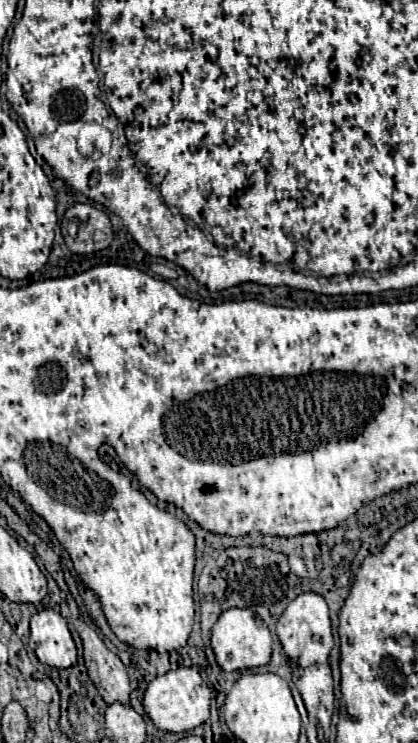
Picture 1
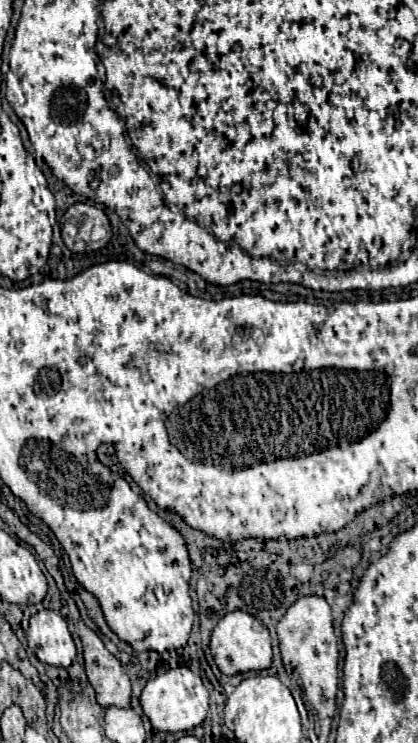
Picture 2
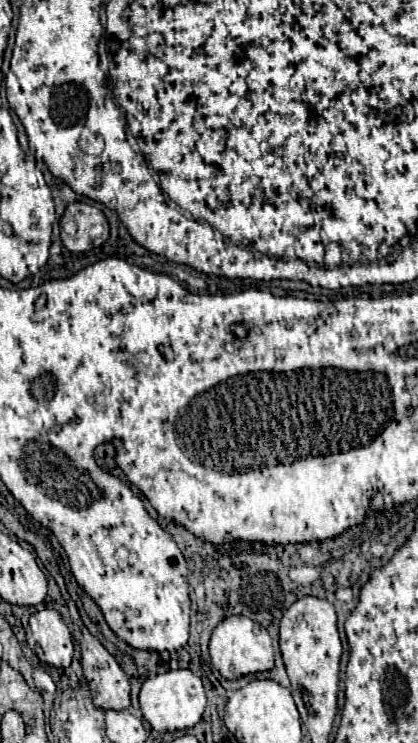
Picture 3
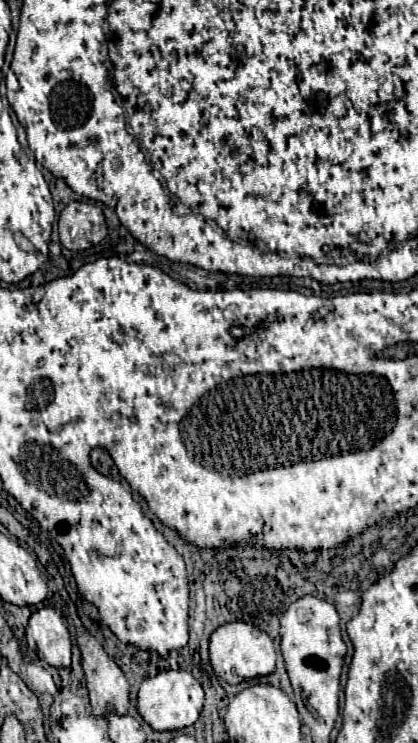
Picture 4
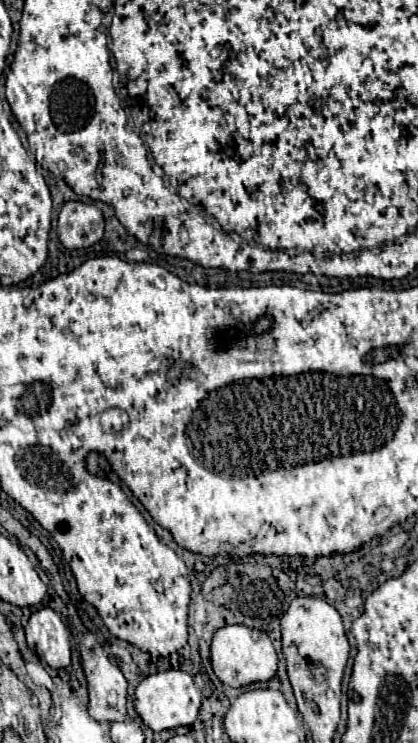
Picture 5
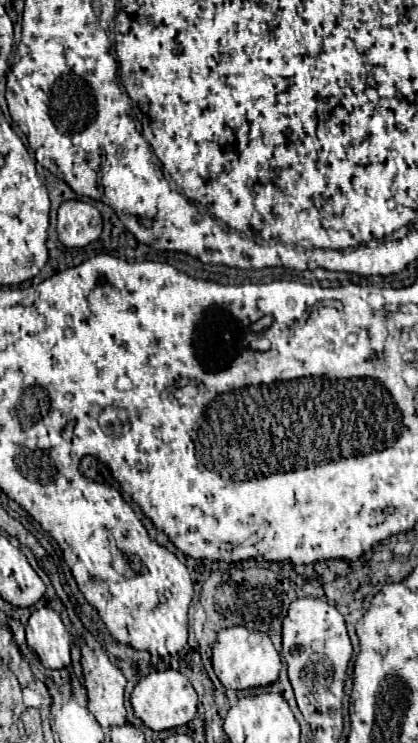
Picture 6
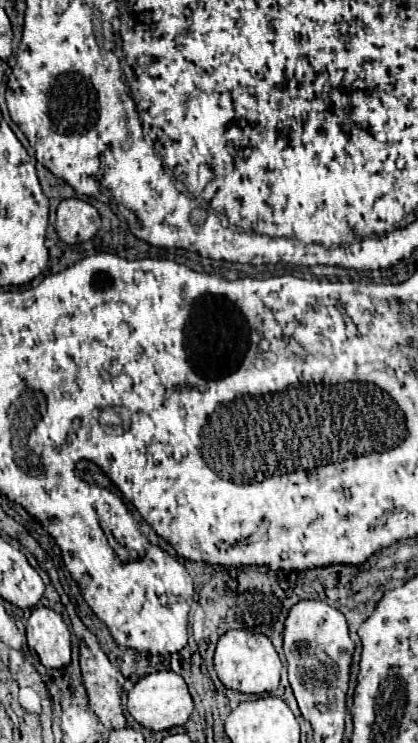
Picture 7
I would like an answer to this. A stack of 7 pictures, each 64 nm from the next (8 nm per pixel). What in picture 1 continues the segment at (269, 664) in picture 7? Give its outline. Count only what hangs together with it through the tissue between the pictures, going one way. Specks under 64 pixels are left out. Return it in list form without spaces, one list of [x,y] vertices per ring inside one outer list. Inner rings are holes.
[[[230,608],[220,614],[218,622],[212,628],[212,652],[224,672],[260,668],[270,662],[272,636],[268,626],[254,612],[244,608]]]

